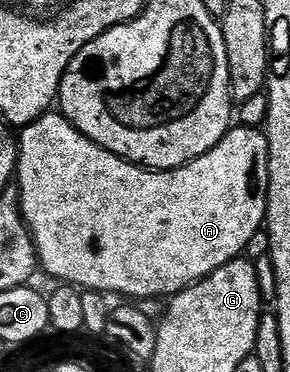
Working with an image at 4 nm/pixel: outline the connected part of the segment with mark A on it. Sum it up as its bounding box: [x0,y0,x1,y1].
[17,111,269,301]

